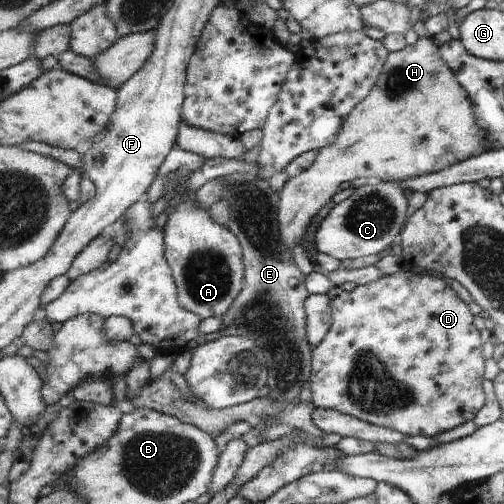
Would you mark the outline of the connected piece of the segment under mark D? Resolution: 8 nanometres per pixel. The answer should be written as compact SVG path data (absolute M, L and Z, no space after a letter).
M398 271L384 276L369 285L357 285L347 292L339 286L333 286L327 292L332 305L331 331L324 342L314 348L313 375L311 376L312 403L316 408L337 410L345 415L364 422L389 428L407 436L423 436L436 438L439 434L450 432L465 422L475 421L477 414L485 407L487 395L484 392L485 358L483 356L483 340L475 326L475 316L469 306L459 298L459 294L439 277L424 276L412 271Z

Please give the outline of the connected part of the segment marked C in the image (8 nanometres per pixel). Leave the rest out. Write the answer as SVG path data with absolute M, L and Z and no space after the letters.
M371 177L365 186L357 188L353 197L336 204L322 220L315 236L317 250L339 261L379 254L391 246L400 245L403 226L408 223L407 212L409 212L409 200L399 181Z

